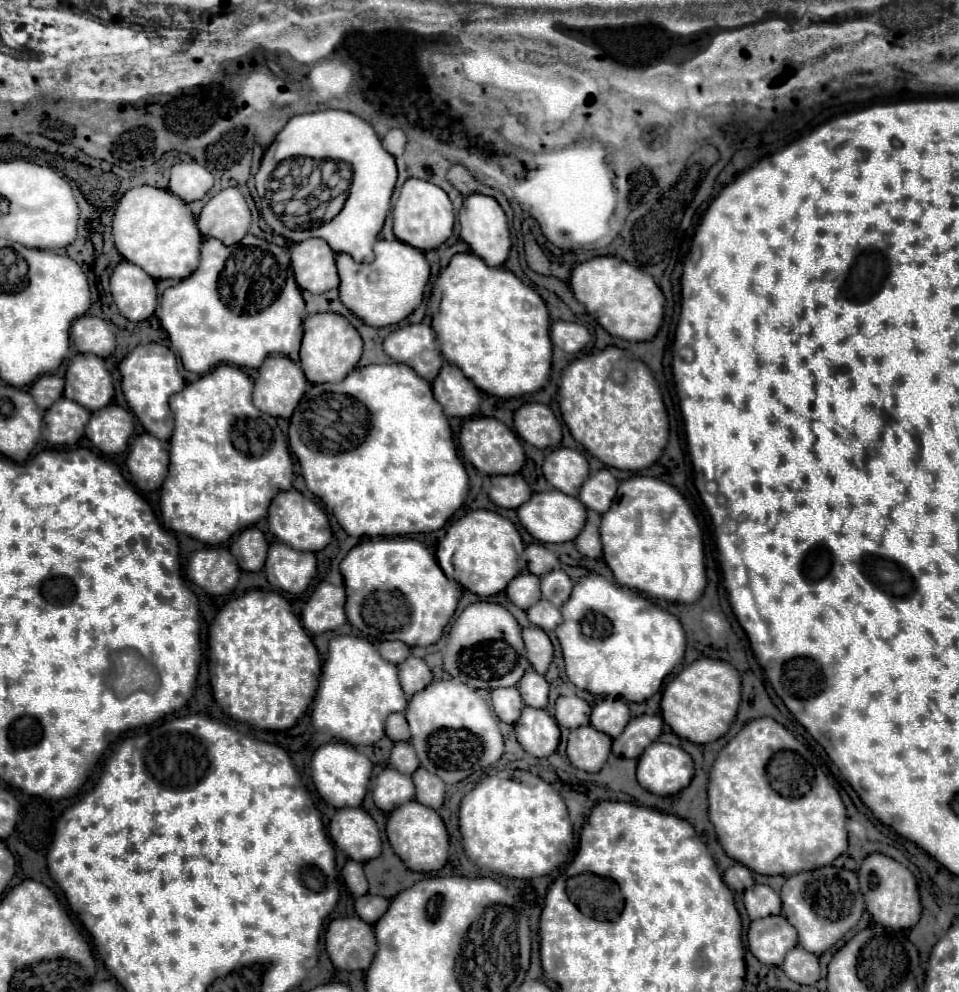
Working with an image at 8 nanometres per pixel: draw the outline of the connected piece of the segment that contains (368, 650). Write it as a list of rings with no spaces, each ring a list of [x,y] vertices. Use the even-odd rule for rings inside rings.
[[[337,635],[329,641],[327,659],[323,663],[311,711],[315,731],[329,733],[355,747],[373,745],[385,735],[387,715],[407,707],[407,697],[397,677],[397,665],[381,659],[377,649],[375,644],[355,635]]]

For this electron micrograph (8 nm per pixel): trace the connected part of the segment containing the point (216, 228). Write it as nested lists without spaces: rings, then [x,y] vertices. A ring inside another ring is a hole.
[[[227,187],[213,195],[197,217],[197,225],[205,237],[215,237],[225,245],[237,245],[251,225],[251,213],[241,191]]]

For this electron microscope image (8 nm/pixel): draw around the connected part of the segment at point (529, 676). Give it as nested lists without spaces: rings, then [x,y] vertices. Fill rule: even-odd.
[[[533,669],[525,671],[525,677],[519,681],[519,691],[523,697],[523,703],[529,707],[543,709],[547,707],[547,695],[549,695],[549,683],[543,675],[535,673]]]

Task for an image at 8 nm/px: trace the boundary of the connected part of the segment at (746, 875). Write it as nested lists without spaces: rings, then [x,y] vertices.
[[[735,863],[733,867],[729,867],[725,873],[723,873],[723,879],[725,883],[735,889],[735,891],[745,891],[753,885],[753,877],[751,877],[751,871],[741,865],[741,863]]]

